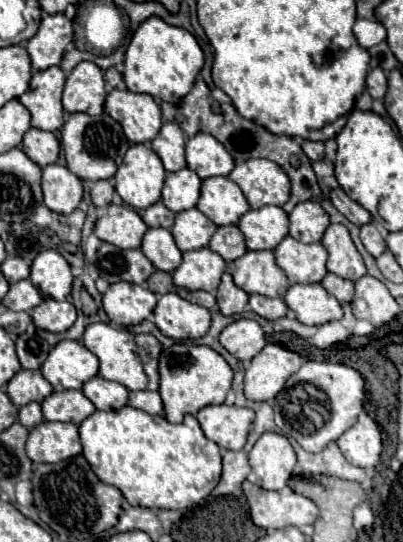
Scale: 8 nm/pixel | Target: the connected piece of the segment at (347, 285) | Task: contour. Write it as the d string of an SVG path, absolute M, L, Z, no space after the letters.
M330 272L324 276L322 286L324 286L330 294L334 294L342 304L344 304L344 302L350 302L352 296L354 296L354 282L352 282L352 280L344 280L344 278L340 278L340 276L336 276L336 274L330 274Z

